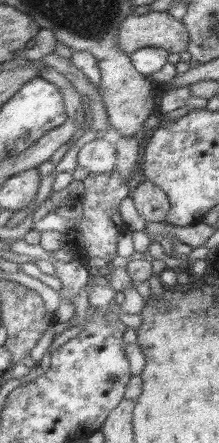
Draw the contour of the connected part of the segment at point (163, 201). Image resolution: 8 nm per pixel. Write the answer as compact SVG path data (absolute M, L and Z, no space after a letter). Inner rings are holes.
M150 181L140 183L130 194L141 218L147 222L162 222L167 218L171 204L163 190Z

